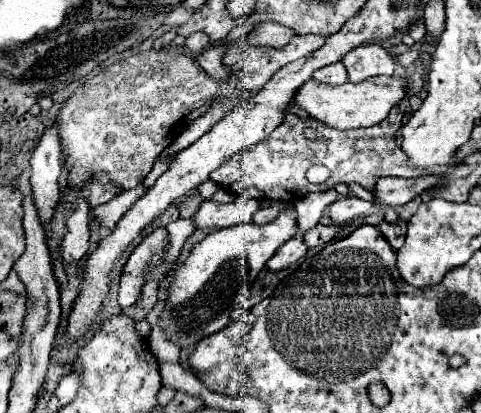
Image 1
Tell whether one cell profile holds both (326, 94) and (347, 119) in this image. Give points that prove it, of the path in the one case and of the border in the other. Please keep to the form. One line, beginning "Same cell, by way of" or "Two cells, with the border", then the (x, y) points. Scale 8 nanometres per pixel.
Same cell, by way of (336, 108)

